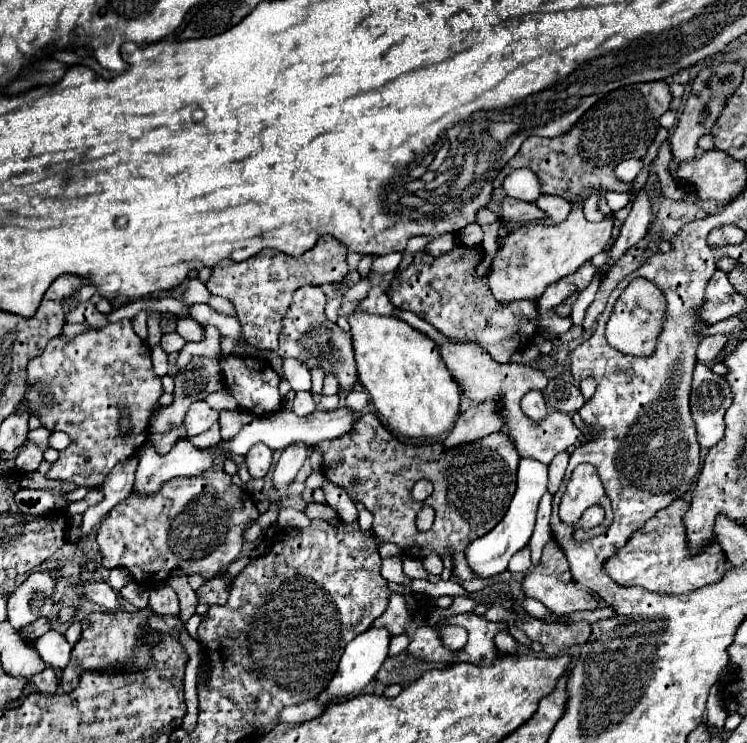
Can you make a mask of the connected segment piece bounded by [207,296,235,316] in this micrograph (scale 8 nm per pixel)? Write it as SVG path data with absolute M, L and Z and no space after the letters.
M211 296L207 304L209 304L211 308L215 308L215 310L223 312L223 314L229 314L229 316L235 316L235 312L231 312L231 304L229 304L229 302L225 300L225 298L221 298L221 296Z

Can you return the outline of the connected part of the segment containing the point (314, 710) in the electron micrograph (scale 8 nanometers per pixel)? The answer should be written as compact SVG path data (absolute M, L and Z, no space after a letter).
M317 698L315 700L307 700L303 704L297 704L297 706L291 706L291 708L285 708L283 714L281 714L281 722L289 722L289 724L299 724L303 720L311 720L315 716L319 716L325 706L331 704L331 702L325 702L325 704L317 704Z

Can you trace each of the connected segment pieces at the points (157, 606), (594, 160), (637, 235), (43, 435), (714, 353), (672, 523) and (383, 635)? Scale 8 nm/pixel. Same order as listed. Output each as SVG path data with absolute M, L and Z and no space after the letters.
M161 582L159 586L153 586L151 592L149 592L149 608L159 614L159 616L179 616L179 600L177 600L177 594L175 590L167 584L167 582Z
M665 80L631 84L601 98L589 112L585 112L585 116L581 116L571 132L557 138L527 138L521 144L517 156L499 172L493 182L495 196L491 210L499 214L499 206L503 200L503 180L515 168L533 170L539 176L545 194L555 194L567 198L569 202L577 202L581 196L591 196L597 190L627 192L631 196L633 184L621 182L615 176L615 166L627 158L643 158L647 154L647 148L651 146L659 130L659 116L669 110L671 98L673 96Z
M641 190L637 194L637 198L633 200L633 208L631 208L631 214L629 218L625 220L623 228L621 228L621 234L619 238L615 240L611 252L609 252L609 258L607 262L599 268L597 276L593 278L595 284L601 284L601 280L605 278L605 274L611 270L611 266L629 250L633 248L639 240L645 238L647 234L647 228L649 228L649 222L651 222L651 194L649 190Z
M39 426L39 428L35 428L35 430L31 430L31 432L29 432L29 440L31 440L31 442L35 442L35 444L39 444L41 448L47 448L49 434L51 434L51 432L49 432L47 428Z
M715 334L715 336L707 336L701 340L699 348L697 348L697 358L701 364L711 364L715 362L715 358L723 352L723 348L729 344L729 336L723 334Z
M679 498L671 506L659 510L643 528L635 530L627 544L605 560L603 570L619 586L641 586L655 594L687 594L701 586L719 582L725 574L725 554L719 544L707 546L701 554L689 556L687 536L683 526L683 514L689 510L689 502Z
M371 628L363 634L359 634L357 638L353 638L339 662L339 668L335 672L335 678L331 680L331 684L327 686L327 690L323 694L319 694L319 700L335 700L341 696L349 696L349 694L359 694L379 672L379 668L383 666L383 662L389 656L389 642L391 642L391 634L387 628Z

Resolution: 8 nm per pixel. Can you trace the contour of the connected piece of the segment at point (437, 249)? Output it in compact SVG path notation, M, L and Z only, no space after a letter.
M447 233L434 238L423 251L433 257L439 257L460 245L461 243L455 234Z

